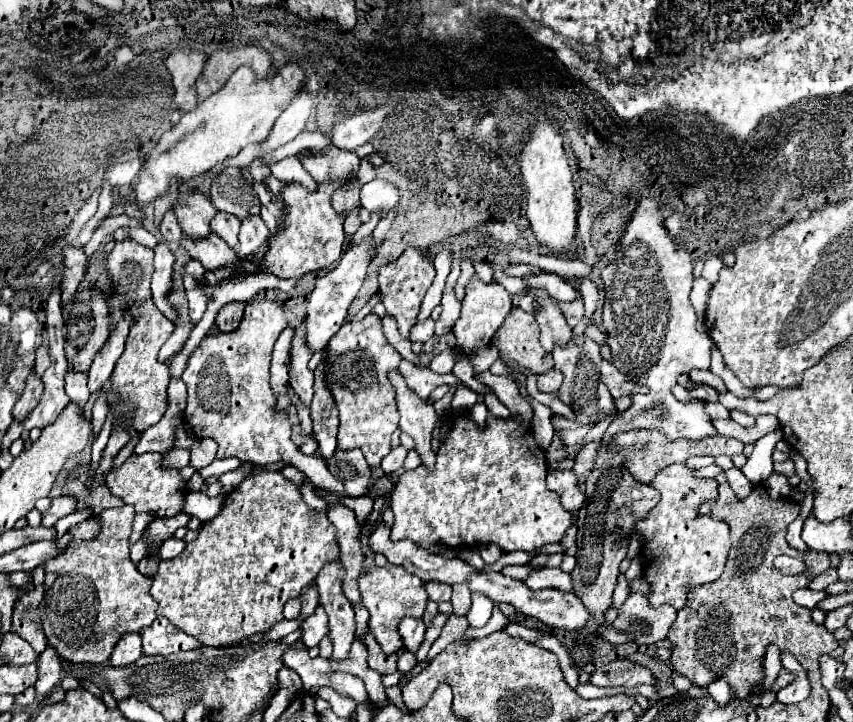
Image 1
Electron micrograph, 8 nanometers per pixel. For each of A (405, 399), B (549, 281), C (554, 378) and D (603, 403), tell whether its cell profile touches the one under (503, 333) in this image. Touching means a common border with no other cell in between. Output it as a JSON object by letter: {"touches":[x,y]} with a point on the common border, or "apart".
{"A":"apart","B":"apart","C":{"touches":[546,371]},"D":{"touches":[553,360]}}

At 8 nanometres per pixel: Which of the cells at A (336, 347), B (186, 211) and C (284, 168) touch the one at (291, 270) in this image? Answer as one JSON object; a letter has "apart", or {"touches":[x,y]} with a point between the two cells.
{"A":"apart","B":"apart","C":{"touches":[302,184]}}

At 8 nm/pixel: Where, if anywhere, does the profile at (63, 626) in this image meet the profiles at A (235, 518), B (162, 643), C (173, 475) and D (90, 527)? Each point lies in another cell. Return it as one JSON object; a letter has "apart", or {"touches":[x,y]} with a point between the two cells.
{"A":{"touches":[153,597]},"B":{"touches":[149,625]},"C":{"touches":[131,506]},"D":{"touches":[95,535]}}

